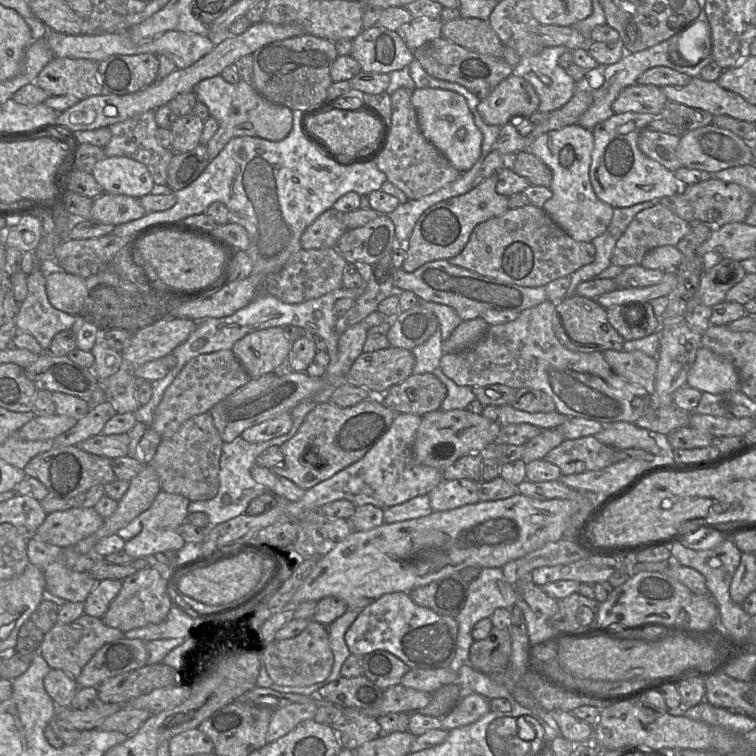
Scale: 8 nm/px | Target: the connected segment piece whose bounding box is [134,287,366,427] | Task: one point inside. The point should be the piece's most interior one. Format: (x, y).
(317, 316)

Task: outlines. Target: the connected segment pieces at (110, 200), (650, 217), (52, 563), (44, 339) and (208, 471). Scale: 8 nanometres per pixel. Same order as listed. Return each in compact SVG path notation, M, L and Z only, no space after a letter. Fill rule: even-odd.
M103 193L93 199L91 218L103 224L117 226L137 220L147 214L139 199L127 195Z
M657 202L652 207L640 211L630 222L615 245L611 256L611 264L623 268L640 265L644 256L652 249L666 245L676 246L689 232L690 225Z
M33 537L27 541L30 564L38 567L45 577L45 590L68 602L82 602L98 581L88 573L68 569L64 562L64 549Z
M35 269L27 275L27 296L15 316L18 329L31 334L46 352L54 336L71 329L77 316L55 309L46 294L44 274Z
M209 412L189 418L171 437L161 438L150 463L158 474L161 490L184 496L190 501L214 498L219 489L223 444Z

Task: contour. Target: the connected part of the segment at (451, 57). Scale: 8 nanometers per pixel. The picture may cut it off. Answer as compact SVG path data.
M444 37L426 42L413 50L413 56L430 76L460 84L480 100L488 97L501 81L514 72L514 68L503 57L493 57L474 52Z

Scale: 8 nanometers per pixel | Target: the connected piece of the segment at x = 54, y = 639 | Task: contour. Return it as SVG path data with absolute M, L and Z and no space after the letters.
M83 614L71 623L55 624L44 634L39 653L51 669L62 670L77 680L83 667L103 645L122 638L125 638L124 632L105 625L100 618Z

